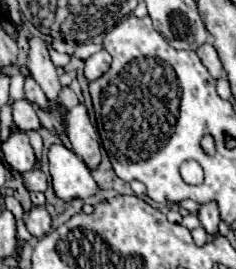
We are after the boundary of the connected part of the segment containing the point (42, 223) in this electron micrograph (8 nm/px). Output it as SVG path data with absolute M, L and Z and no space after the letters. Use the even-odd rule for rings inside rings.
M45 206L31 208L31 212L27 216L27 230L35 238L43 238L51 230L51 214L47 212Z

